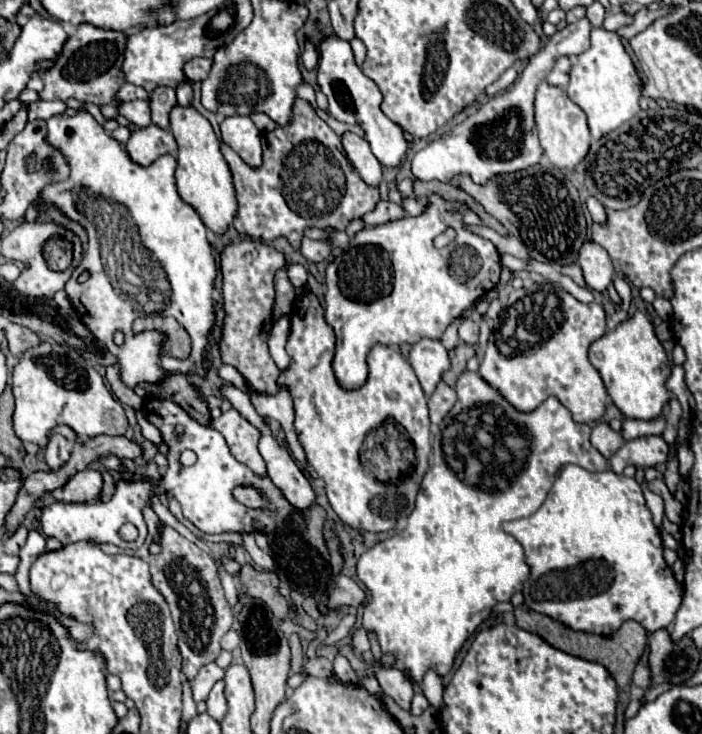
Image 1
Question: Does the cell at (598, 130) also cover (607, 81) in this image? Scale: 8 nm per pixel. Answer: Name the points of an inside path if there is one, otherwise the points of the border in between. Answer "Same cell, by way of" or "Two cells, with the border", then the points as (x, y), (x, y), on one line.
Same cell, by way of (597, 104)

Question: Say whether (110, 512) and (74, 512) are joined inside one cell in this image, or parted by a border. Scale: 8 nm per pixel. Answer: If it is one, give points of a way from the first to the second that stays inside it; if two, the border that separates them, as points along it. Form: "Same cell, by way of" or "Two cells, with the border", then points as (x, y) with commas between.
Same cell, by way of (107, 512)

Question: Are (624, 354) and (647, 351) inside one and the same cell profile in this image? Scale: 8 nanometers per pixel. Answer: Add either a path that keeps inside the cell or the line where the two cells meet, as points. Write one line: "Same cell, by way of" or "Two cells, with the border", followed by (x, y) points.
Same cell, by way of (635, 348)

